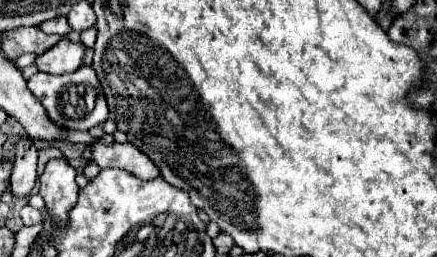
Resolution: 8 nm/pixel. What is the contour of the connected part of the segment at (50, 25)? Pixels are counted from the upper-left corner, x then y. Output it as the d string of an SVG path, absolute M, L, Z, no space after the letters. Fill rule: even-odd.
M53 18L53 20L47 20L43 24L39 24L41 30L45 30L45 34L69 34L69 24L67 24L67 18Z

